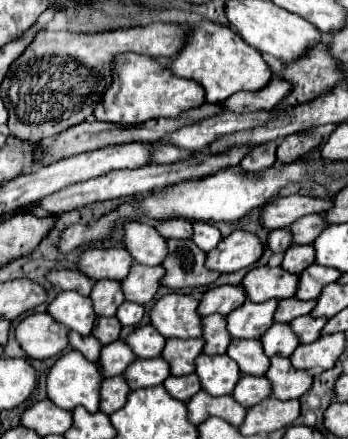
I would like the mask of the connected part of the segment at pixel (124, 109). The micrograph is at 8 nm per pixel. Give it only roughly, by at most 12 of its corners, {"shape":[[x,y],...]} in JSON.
{"shape":[[127,52],[93,112],[139,124],[201,106],[199,82]]}

